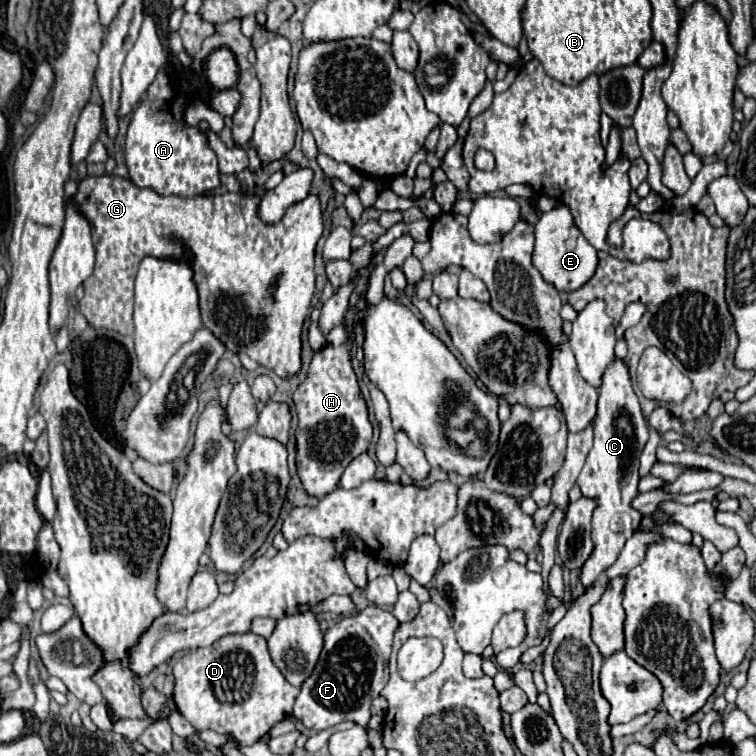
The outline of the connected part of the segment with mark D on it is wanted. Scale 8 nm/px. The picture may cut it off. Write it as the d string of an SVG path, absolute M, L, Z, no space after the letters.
M230 634L216 640L216 644L208 648L196 648L186 652L174 664L174 678L176 678L174 702L182 716L194 726L194 730L202 732L210 728L220 734L232 734L242 746L252 746L264 734L268 734L276 722L288 718L292 714L292 704L300 692L272 664L266 640L256 634Z

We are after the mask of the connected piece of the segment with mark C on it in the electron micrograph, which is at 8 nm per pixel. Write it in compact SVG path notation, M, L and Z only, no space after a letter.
M616 358L604 370L598 394L600 398L598 398L598 414L594 420L594 446L578 476L582 494L598 498L596 516L592 518L594 552L586 560L580 576L580 582L584 586L590 586L604 568L616 562L620 550L624 548L624 542L634 534L634 530L640 524L642 514L630 506L630 500L632 496L636 496L638 458L648 440L648 426L642 416L638 396L634 394L626 360Z

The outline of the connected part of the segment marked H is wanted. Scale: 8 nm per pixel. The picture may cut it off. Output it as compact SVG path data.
M324 346L310 362L304 382L294 390L296 426L296 466L302 488L308 496L322 498L338 488L344 468L362 452L372 440L372 424L368 420L366 400L362 398L358 378L350 364L346 346Z

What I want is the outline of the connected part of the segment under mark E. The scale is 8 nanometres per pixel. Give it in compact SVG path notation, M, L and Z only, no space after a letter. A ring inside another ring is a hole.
M564 204L560 208L542 214L534 230L536 230L536 244L532 252L532 264L542 274L542 278L548 284L552 284L558 292L578 290L594 276L594 270L598 266L598 252L576 228L570 210Z

